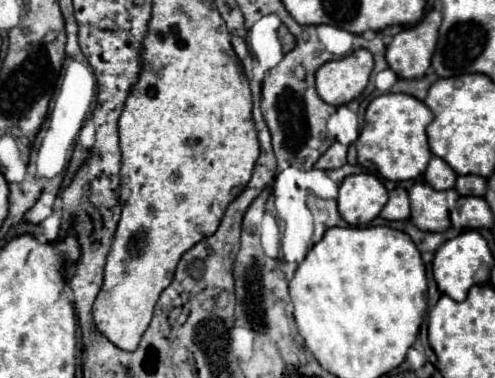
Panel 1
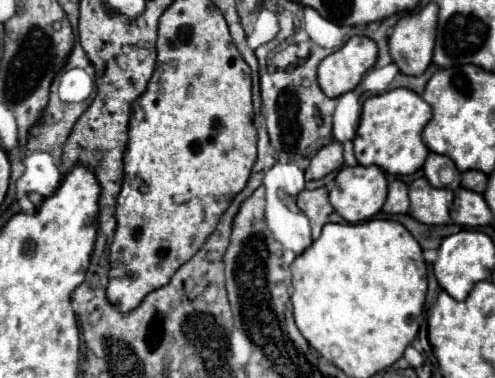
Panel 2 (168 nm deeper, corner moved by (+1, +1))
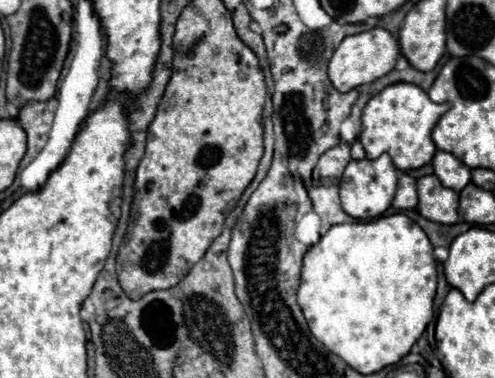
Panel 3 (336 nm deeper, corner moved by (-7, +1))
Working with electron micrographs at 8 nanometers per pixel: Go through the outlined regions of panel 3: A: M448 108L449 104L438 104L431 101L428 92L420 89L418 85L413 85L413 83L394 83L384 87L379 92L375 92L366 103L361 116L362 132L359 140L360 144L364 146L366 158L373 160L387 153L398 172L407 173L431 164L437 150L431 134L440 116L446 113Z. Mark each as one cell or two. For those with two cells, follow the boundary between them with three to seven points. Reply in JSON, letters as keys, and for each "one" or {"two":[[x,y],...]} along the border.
{"A":"one"}

